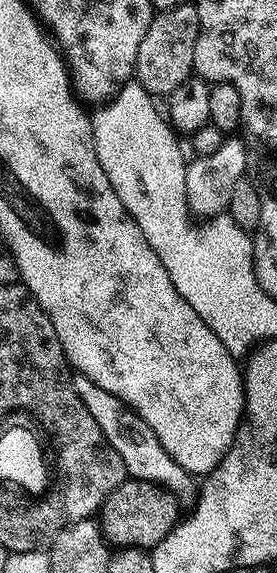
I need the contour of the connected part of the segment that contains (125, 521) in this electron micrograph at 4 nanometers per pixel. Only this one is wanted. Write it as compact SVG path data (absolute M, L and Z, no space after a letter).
M128 479L103 501L103 507L97 514L97 524L103 530L103 540L111 547L134 547L137 549L154 549L165 535L169 535L181 520L180 502L174 495L152 481Z

